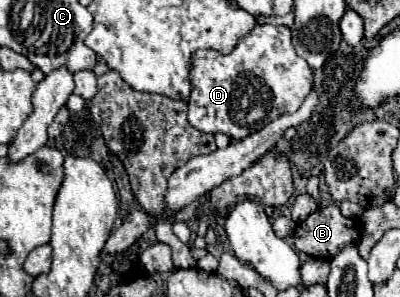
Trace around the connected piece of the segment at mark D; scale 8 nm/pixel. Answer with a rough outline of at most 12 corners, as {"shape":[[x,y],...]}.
{"shape":[[283,25],[189,61],[189,123],[235,141],[295,113],[313,71]]}

